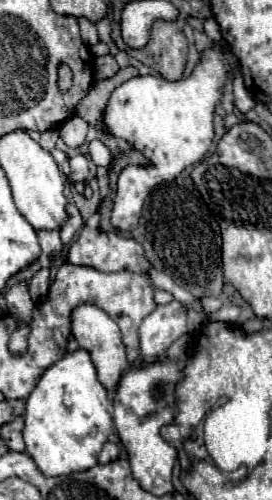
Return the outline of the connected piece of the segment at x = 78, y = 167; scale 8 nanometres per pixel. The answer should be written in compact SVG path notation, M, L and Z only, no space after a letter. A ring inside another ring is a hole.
M71 155L69 157L69 163L71 163L71 181L73 183L85 183L87 177L89 177L89 165L87 165L87 157L83 155Z

